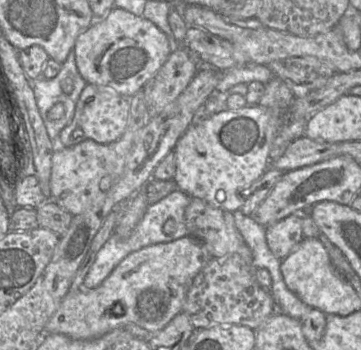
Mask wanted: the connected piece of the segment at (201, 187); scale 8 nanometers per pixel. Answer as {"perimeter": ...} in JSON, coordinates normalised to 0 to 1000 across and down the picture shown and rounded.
{"perimeter":[[[684,300],[662,314],[623,314],[532,351],[493,397],[485,440],[488,537],[529,566],[551,566],[629,606],[662,603],[684,543],[748,477],[745,434],[767,389],[765,337],[731,306]]]}

